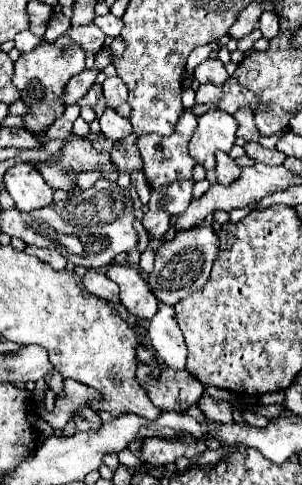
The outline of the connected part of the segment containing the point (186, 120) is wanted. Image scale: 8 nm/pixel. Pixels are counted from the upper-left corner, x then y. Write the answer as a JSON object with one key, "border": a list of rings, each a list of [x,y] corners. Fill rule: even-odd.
{"border":[[[185,111],[185,115],[181,115],[181,119],[177,121],[175,133],[169,137],[161,137],[161,135],[143,135],[137,139],[137,149],[141,151],[143,163],[145,163],[145,177],[149,181],[151,187],[161,187],[161,185],[169,185],[173,181],[179,179],[191,179],[191,171],[195,167],[195,159],[187,153],[187,143],[193,135],[197,127],[197,117],[191,111]]]}

